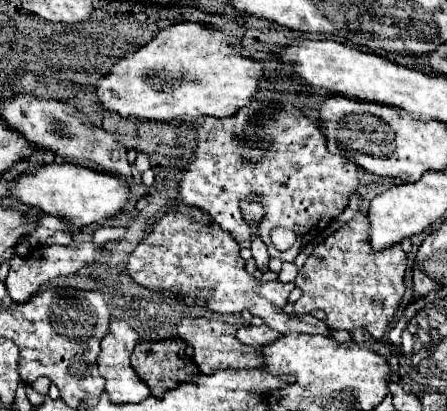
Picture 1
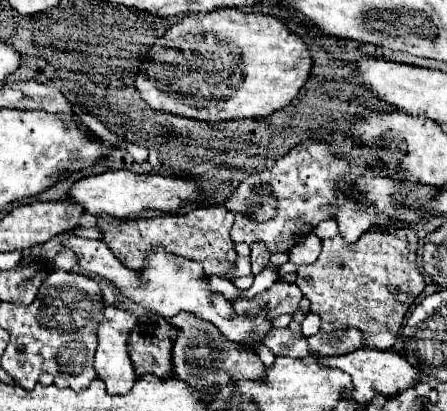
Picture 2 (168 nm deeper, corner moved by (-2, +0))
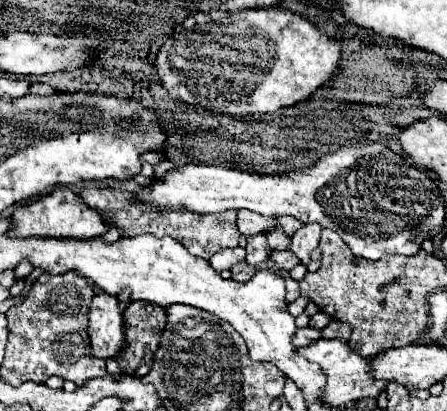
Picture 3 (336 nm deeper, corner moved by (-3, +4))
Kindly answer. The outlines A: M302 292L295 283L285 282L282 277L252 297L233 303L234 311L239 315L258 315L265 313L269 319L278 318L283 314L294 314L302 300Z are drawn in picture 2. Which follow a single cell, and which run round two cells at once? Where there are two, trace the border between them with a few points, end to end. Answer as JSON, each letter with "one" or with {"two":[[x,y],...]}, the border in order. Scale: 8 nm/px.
{"A":"one"}

